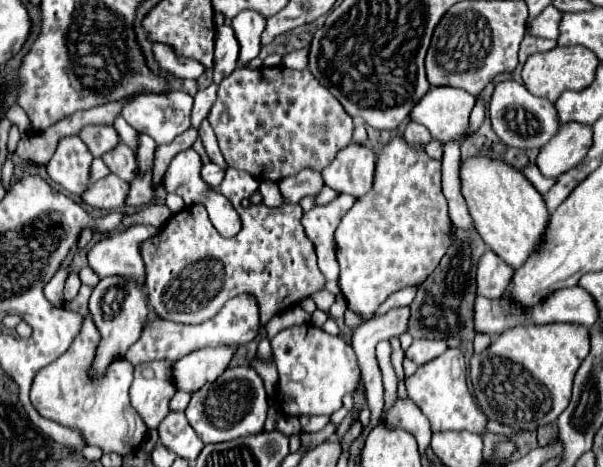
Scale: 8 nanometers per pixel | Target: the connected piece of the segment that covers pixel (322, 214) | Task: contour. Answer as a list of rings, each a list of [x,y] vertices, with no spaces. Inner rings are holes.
[[[338,195],[334,201],[324,206],[316,206],[304,213],[302,225],[306,235],[316,247],[318,267],[326,277],[326,289],[340,295],[338,285],[338,261],[336,261],[336,247],[334,247],[334,231],[344,217],[344,213],[354,205],[352,195]]]

